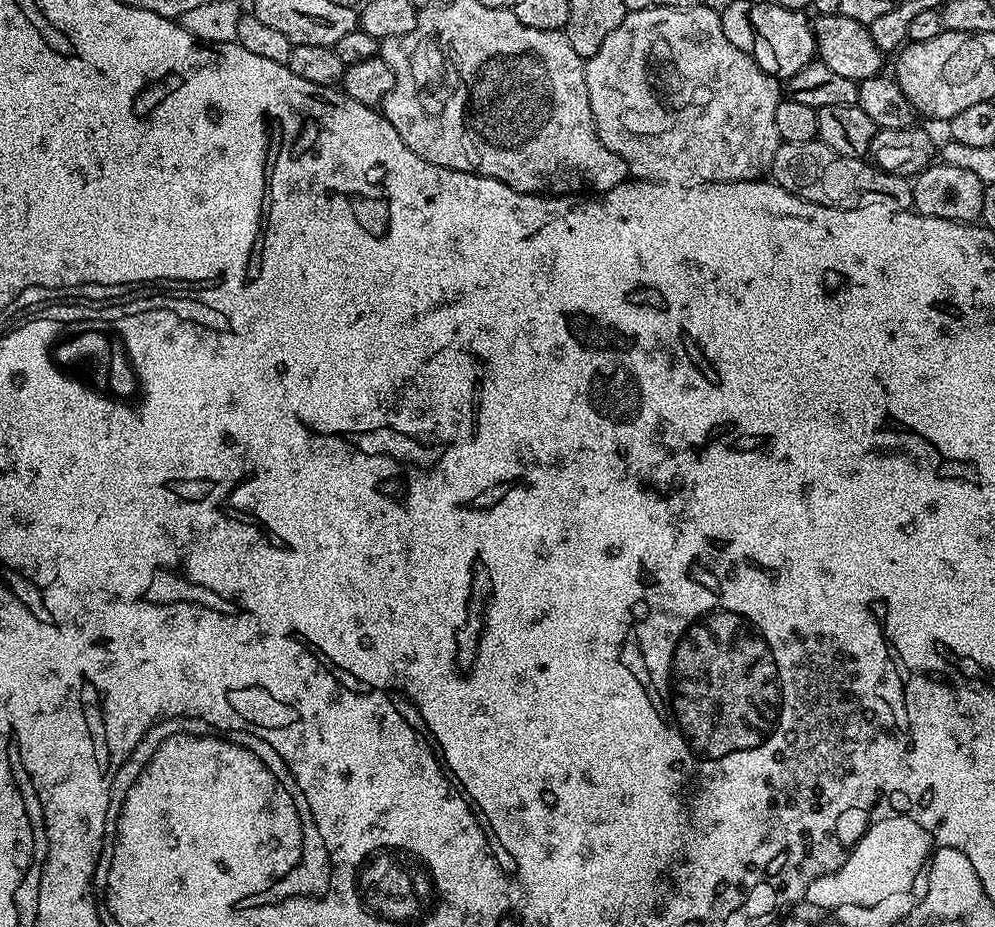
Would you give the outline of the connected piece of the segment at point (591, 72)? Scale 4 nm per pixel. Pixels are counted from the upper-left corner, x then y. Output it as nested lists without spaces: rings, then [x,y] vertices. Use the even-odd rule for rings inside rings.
[[[697,2],[693,8],[651,8],[650,10],[629,12],[626,18],[622,18],[622,26],[618,26],[618,30],[614,30],[614,34],[610,34],[610,38],[606,38],[606,42],[602,42],[602,50],[598,50],[598,54],[587,57],[584,73],[586,74],[586,90],[590,98],[590,110],[592,111],[598,138],[602,138],[602,142],[610,150],[614,150],[614,154],[618,154],[624,159],[629,173],[635,179],[653,180],[656,184],[669,184],[670,186],[682,186],[683,188],[693,188],[699,184],[729,184],[730,182],[738,182],[739,180],[759,180],[771,169],[774,154],[780,149],[782,141],[778,134],[778,126],[774,123],[774,113],[777,112],[782,99],[781,81],[777,80],[775,76],[763,72],[745,52],[738,50],[738,46],[734,46],[734,42],[730,42],[730,38],[726,38],[726,34],[722,30],[720,12],[715,8],[704,7],[703,3]]]

